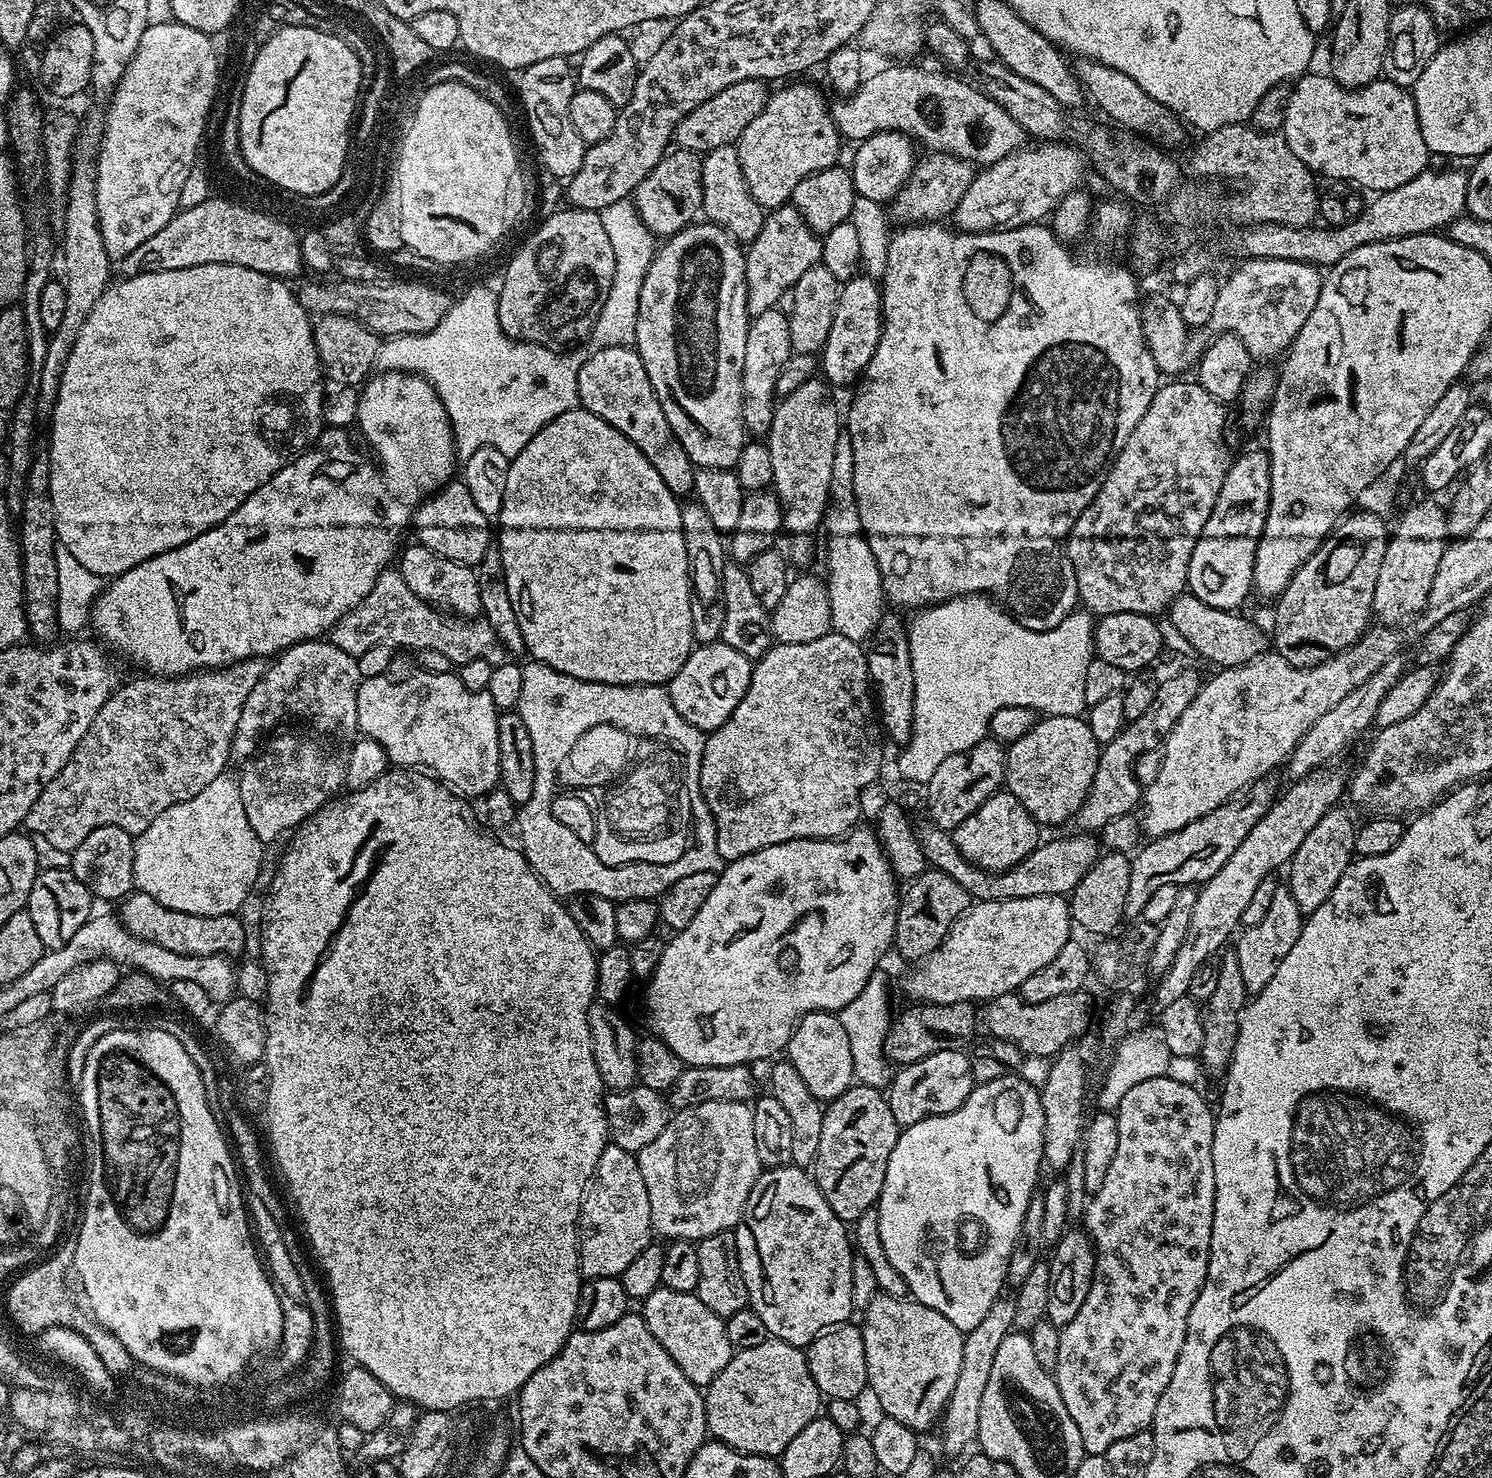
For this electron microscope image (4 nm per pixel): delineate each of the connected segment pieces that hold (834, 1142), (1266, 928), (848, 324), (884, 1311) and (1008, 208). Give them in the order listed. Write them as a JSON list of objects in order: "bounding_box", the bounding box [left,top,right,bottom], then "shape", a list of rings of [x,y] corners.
[{"bounding_box":[814,1083,901,1222],"shape":[[[853,1083],[841,1096],[825,1107],[822,1118],[822,1139],[818,1141],[818,1154],[814,1165],[814,1179],[820,1193],[826,1198],[830,1210],[845,1222],[854,1222],[866,1210],[875,1208],[882,1194],[882,1182],[886,1178],[886,1162],[890,1162],[890,1150],[898,1142],[901,1125],[896,1123],[888,1105],[888,1097],[881,1089]]]},{"bounding_box":[1234,887,1306,994],"shape":[[[1277,887],[1274,899],[1270,901],[1270,910],[1266,910],[1266,915],[1258,926],[1244,928],[1239,933],[1234,944],[1234,951],[1238,958],[1238,964],[1242,969],[1242,982],[1246,982],[1246,990],[1250,994],[1261,992],[1268,985],[1270,978],[1278,974],[1278,966],[1286,954],[1290,954],[1290,946],[1298,942],[1298,934],[1302,930],[1306,916],[1300,911],[1300,904],[1292,897],[1292,893],[1287,887]]]},{"bounding_box":[822,274,884,385],"shape":[[[857,274],[843,281],[840,297],[834,310],[834,322],[824,343],[822,353],[822,376],[829,385],[855,385],[865,366],[874,358],[874,350],[884,329],[884,298],[882,288],[865,274]]]},{"bounding_box":[862,1294,965,1434],"shape":[[[878,1294],[872,1299],[870,1306],[863,1309],[862,1316],[864,1316],[862,1331],[864,1333],[864,1345],[866,1346],[866,1370],[868,1371],[868,1388],[870,1392],[876,1395],[876,1400],[880,1403],[881,1410],[884,1411],[881,1413],[883,1413],[887,1419],[902,1422],[902,1426],[911,1428],[912,1431],[917,1434],[923,1434],[935,1420],[937,1423],[942,1409],[947,1405],[950,1394],[954,1394],[954,1384],[958,1382],[958,1374],[962,1370],[962,1348],[964,1346],[965,1333],[961,1332],[958,1326],[954,1326],[954,1322],[950,1322],[950,1318],[946,1318],[946,1314],[938,1314],[938,1310],[934,1310],[922,1302],[905,1298],[904,1296]]]},{"bounding_box":[954,142,1086,232],"shape":[[[1036,142],[1025,146],[1019,152],[1012,152],[1002,162],[987,165],[977,171],[972,179],[970,190],[962,194],[962,202],[958,202],[954,213],[956,228],[961,232],[995,232],[1001,228],[1021,228],[1027,224],[1041,223],[1056,211],[1058,202],[1066,198],[1066,194],[1077,191],[1084,180],[1086,160],[1079,147],[1071,148],[1068,142]]]}]

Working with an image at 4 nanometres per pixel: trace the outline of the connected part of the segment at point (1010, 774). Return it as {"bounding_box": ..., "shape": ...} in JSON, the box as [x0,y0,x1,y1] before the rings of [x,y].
{"bounding_box":[1004,716,1101,825],"shape":[[[1049,716],[1037,719],[1034,727],[1013,744],[1007,745],[1004,757],[1004,782],[1007,791],[1011,792],[1022,806],[1036,819],[1037,825],[1064,824],[1075,817],[1076,812],[1088,799],[1088,792],[1098,770],[1101,744],[1094,738],[1087,719],[1080,716]]]}

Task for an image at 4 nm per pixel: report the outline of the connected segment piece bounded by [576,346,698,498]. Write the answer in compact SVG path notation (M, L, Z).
M635 347L596 348L593 353L589 360L581 363L576 379L579 407L598 414L602 422L626 434L626 438L646 454L650 466L662 474L662 482L666 482L668 489L678 498L687 497L692 492L698 469L686 454L682 442L678 442L674 430L670 430L670 422L666 422L666 414L662 414L662 406L654 394L654 386L650 386L646 366Z

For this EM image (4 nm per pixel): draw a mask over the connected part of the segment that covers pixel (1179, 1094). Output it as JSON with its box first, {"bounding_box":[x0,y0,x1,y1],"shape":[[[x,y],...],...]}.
{"bounding_box":[1054,1075,1216,1456],"shape":[[[1171,1075],[1150,1078],[1139,1082],[1126,1092],[1121,1104],[1115,1108],[1114,1115],[1118,1122],[1118,1150],[1114,1153],[1114,1162],[1110,1162],[1110,1170],[1097,1192],[1091,1193],[1087,1203],[1087,1211],[1082,1219],[1083,1227],[1092,1238],[1096,1249],[1096,1273],[1090,1286],[1090,1294],[1086,1294],[1086,1302],[1082,1302],[1082,1310],[1065,1328],[1060,1329],[1058,1342],[1058,1362],[1054,1369],[1056,1385],[1062,1394],[1062,1402],[1066,1410],[1070,1410],[1070,1418],[1074,1418],[1074,1426],[1078,1426],[1078,1434],[1082,1434],[1082,1446],[1089,1456],[1103,1456],[1119,1442],[1121,1438],[1130,1438],[1130,1434],[1138,1434],[1151,1429],[1154,1410],[1158,1410],[1158,1398],[1170,1386],[1170,1378],[1174,1378],[1174,1366],[1178,1354],[1182,1350],[1182,1342],[1186,1338],[1190,1310],[1198,1298],[1208,1273],[1208,1251],[1210,1250],[1210,1234],[1214,1222],[1214,1130],[1216,1116],[1214,1108],[1204,1101],[1204,1096],[1196,1088],[1183,1084],[1180,1080],[1171,1080]]]}

